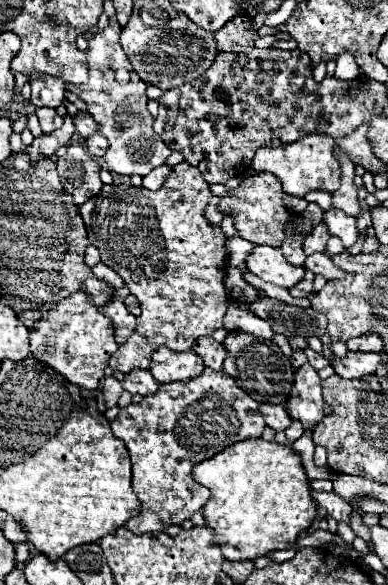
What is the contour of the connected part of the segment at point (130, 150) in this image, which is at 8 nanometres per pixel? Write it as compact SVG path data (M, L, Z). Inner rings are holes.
M112 16L110 24L90 40L90 48L86 52L90 80L80 86L68 86L68 90L78 94L86 102L90 116L100 126L100 134L108 138L110 148L104 154L108 168L124 176L132 176L132 174L146 176L154 168L162 166L172 150L164 146L160 136L152 130L154 118L146 110L148 104L146 84L136 76L132 64L128 62L128 56L120 46L118 42L120 32L122 28L116 16Z

